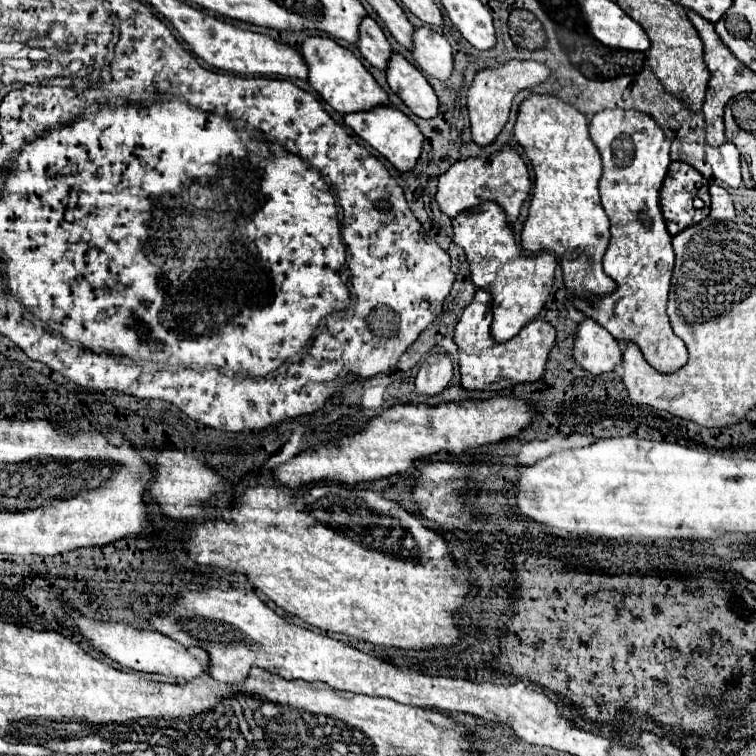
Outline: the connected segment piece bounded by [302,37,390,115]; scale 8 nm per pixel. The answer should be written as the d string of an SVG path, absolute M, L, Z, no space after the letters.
M308 37L302 45L302 55L310 69L310 85L338 113L348 115L348 113L370 111L374 107L390 105L386 91L376 83L376 79L370 75L370 71L360 63L360 59L356 59L352 51L340 47L334 39Z

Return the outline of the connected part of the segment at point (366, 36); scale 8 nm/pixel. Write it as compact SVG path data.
M364 17L360 23L360 41L358 41L358 49L362 53L362 57L376 69L386 71L388 67L388 57L394 53L384 31L380 29L380 25L370 19Z

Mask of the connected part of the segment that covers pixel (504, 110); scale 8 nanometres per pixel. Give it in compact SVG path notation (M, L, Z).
M510 61L510 63L500 65L496 69L480 71L474 77L472 87L468 91L468 113L470 113L474 143L480 145L480 147L486 147L486 145L494 143L496 137L500 135L500 131L504 129L506 121L508 121L512 99L520 91L544 83L548 79L548 75L550 75L550 69L542 63L536 63L536 61Z

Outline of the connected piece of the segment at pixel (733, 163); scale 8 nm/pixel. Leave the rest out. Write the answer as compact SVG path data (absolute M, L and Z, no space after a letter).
M726 141L720 147L706 145L706 159L712 165L714 177L724 181L728 187L740 187L740 153L734 147L734 143Z

